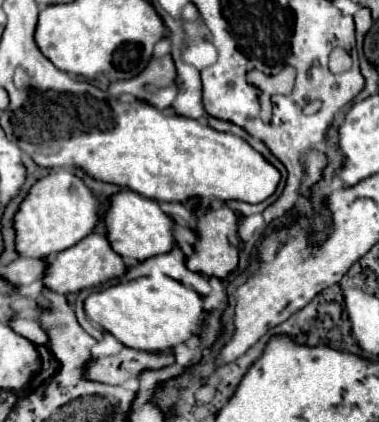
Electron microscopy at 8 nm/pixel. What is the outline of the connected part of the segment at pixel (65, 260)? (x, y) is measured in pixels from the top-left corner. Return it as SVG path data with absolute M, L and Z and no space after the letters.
M93 233L81 239L77 245L53 255L49 259L49 271L45 271L43 285L55 293L77 293L85 287L95 287L99 283L105 283L113 277L121 277L125 273L125 263L123 259L109 247L109 241L105 233Z

